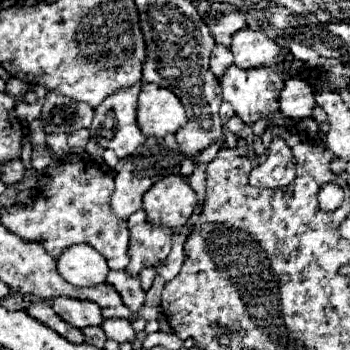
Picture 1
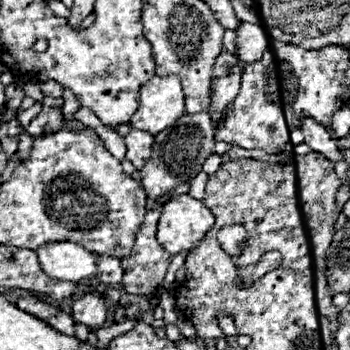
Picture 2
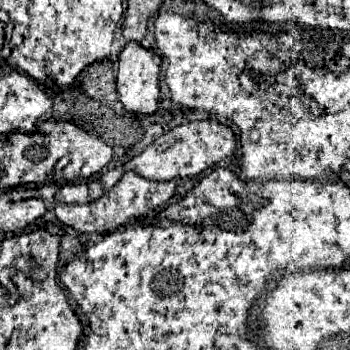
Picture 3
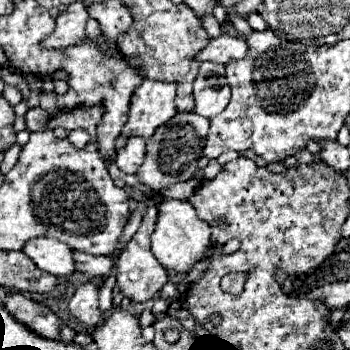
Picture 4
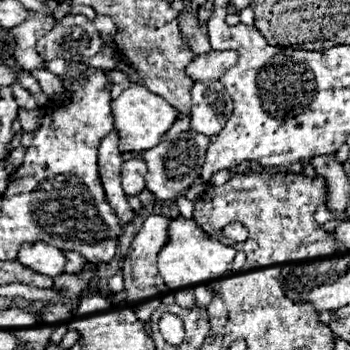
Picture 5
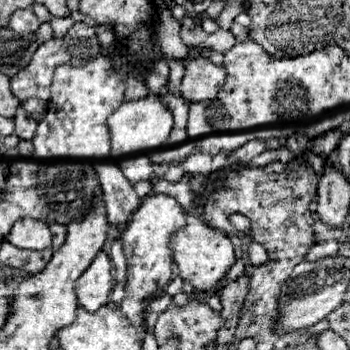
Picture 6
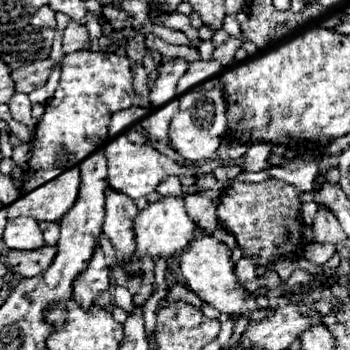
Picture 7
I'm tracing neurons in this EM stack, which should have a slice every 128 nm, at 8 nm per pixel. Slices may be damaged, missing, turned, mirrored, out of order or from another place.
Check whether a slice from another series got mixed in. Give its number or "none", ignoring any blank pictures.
3

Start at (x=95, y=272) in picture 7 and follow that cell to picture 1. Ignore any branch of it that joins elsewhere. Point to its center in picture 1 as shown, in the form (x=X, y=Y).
(x=81, y=314)

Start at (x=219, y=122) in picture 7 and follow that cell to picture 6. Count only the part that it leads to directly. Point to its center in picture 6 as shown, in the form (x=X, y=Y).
(x=207, y=122)

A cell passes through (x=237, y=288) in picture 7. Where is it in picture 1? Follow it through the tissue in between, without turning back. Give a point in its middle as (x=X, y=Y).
(x=170, y=204)

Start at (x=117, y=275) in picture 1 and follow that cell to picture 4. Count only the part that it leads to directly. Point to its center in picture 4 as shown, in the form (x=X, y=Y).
(x=96, y=266)

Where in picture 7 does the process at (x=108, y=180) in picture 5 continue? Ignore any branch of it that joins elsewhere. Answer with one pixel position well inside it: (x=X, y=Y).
(x=118, y=228)

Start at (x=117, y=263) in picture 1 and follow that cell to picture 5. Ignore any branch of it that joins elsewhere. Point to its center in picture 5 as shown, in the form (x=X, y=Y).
(x=58, y=197)

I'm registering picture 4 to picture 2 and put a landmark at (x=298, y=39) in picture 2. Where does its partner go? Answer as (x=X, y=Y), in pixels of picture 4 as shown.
(x=311, y=36)

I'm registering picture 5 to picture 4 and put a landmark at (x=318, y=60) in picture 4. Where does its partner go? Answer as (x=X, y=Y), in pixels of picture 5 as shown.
(x=319, y=66)

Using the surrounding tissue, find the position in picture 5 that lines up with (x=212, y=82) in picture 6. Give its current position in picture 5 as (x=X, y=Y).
(x=211, y=76)

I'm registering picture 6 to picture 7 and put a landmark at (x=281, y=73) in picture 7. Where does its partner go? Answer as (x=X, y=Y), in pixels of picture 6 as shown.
(x=292, y=102)

